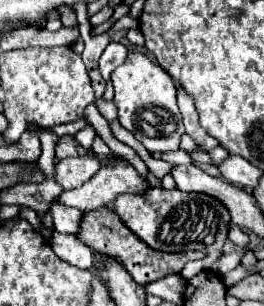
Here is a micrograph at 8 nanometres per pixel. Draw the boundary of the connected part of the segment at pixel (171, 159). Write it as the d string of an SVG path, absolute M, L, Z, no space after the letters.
M178 149L178 151L168 151L168 153L152 153L152 157L154 159L162 159L162 161L168 161L168 163L192 163L192 159L188 157L188 153L186 151L182 151L182 149Z

